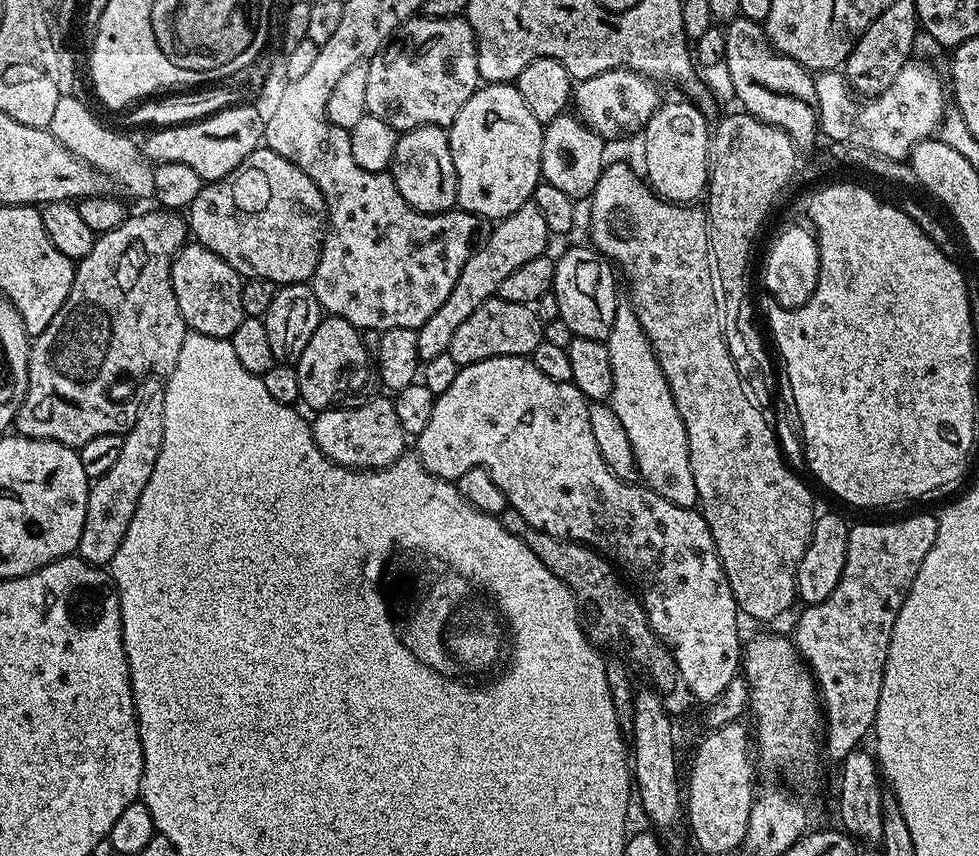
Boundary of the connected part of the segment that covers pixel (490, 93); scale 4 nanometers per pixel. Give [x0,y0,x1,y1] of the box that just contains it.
[447,83,544,222]

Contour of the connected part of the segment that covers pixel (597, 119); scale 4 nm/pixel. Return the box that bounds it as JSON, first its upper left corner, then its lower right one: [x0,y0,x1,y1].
[574,68,662,142]

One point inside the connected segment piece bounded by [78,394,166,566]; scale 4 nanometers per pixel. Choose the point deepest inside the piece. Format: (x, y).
(112, 497)

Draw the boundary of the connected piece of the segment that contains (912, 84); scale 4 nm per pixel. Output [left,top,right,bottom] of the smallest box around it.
[814,62,946,161]

